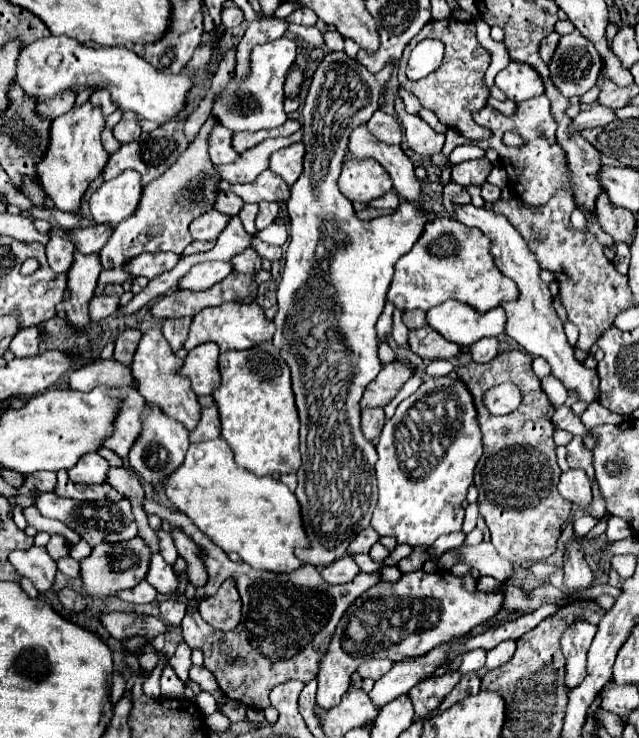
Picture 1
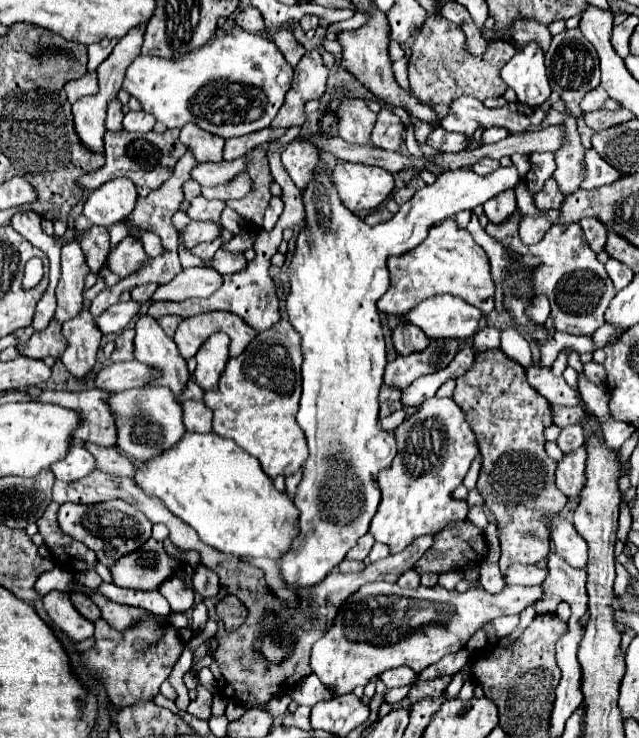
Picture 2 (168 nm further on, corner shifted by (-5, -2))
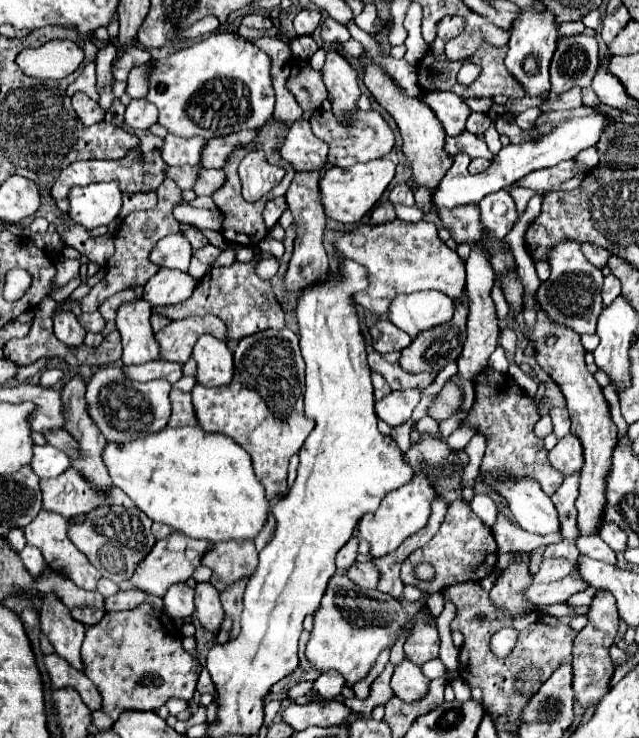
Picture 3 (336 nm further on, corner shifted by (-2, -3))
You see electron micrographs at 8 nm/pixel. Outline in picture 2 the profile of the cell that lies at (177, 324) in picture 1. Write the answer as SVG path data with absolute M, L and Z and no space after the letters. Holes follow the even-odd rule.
M162 316L162 318L158 318L158 324L166 332L166 336L170 336L170 338L174 338L176 328L178 328L178 322L182 322L180 316Z

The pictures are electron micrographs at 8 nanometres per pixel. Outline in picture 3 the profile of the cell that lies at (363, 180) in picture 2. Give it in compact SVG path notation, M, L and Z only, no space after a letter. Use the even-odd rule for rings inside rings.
M381 157L369 163L357 163L347 169L343 167L327 169L319 181L325 215L339 223L357 223L379 201L379 197L391 183L393 175L395 175L395 163L389 157Z

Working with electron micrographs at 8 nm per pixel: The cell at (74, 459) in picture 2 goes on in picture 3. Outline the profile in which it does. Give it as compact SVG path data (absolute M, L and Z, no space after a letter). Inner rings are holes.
M35 445L33 459L31 459L31 469L35 469L35 475L39 477L57 477L63 471L67 471L71 465L71 459L63 453L57 451L51 445Z

